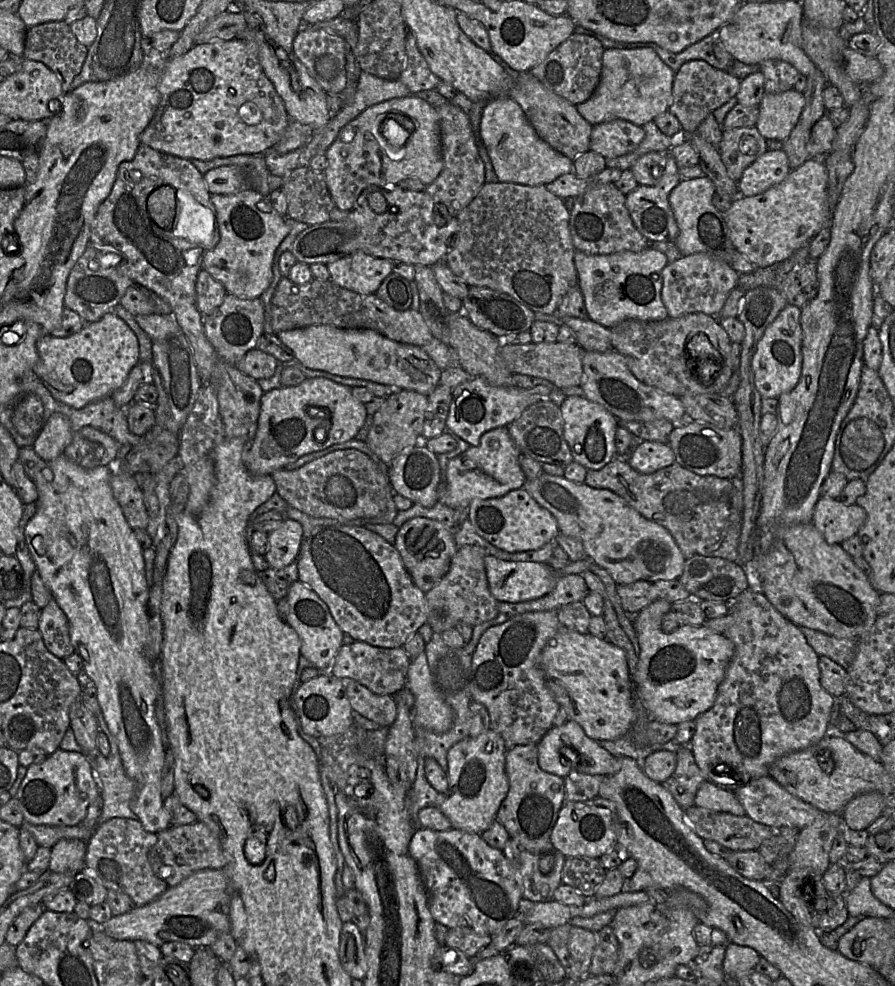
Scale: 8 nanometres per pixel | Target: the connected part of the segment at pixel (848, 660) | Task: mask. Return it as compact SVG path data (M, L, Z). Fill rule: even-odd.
M799 628L819 656L827 656L845 669L852 664L857 654L857 639L837 638L811 628Z

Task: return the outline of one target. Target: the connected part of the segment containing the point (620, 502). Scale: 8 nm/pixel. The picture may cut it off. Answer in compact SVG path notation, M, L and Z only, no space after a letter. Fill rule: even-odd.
M542 472L534 479L526 479L523 487L542 507L557 520L559 531L582 542L588 558L608 571L617 584L636 581L655 583L660 580L679 579L684 570L685 557L670 532L662 525L642 516L621 496L609 489L596 489L575 483L564 476Z

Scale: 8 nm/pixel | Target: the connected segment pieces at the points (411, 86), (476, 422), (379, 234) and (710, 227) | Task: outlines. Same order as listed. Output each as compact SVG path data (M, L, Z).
M408 30L405 49L406 64L399 77L400 81L407 86L411 94L436 89L440 80L431 71L425 58L419 51L416 37Z
M472 377L453 390L446 419L446 428L471 446L479 444L481 436L495 428L507 427L530 405L544 399L532 389L518 386L492 386L484 377Z
M392 187L392 188L386 188L386 189L373 189L373 191L370 193L368 200L363 202L363 205L361 207L357 207L357 201L355 203L355 207L349 212L347 218L343 221L335 222L335 221L327 221L321 224L309 226L307 229L302 231L294 240L291 248L289 251L294 255L296 260L298 262L305 263L307 265L311 265L314 263L320 263L320 264L328 264L329 262L333 262L337 259L340 259L344 256L350 255L354 252L363 252L365 254L377 257L377 258L385 258L385 259L390 259L392 261L400 261L404 262L407 264L412 264L412 265L425 265L432 267L434 264L444 261L447 253L449 250L452 248L454 240L457 236L457 233L459 231L459 223L457 217L450 217L450 219L443 225L438 225L435 222L435 211L434 207L437 203L427 192L419 191L419 192L414 192L414 191L409 191L409 190L403 190L399 187Z
M706 175L693 179L681 178L678 185L671 190L668 200L679 228L675 243L682 256L706 253L729 263L735 248L723 214L712 203L715 192L714 183Z

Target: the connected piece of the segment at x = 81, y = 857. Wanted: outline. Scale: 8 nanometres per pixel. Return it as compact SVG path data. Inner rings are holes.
M61 839L52 848L48 870L79 873L85 869L88 843L80 839Z

